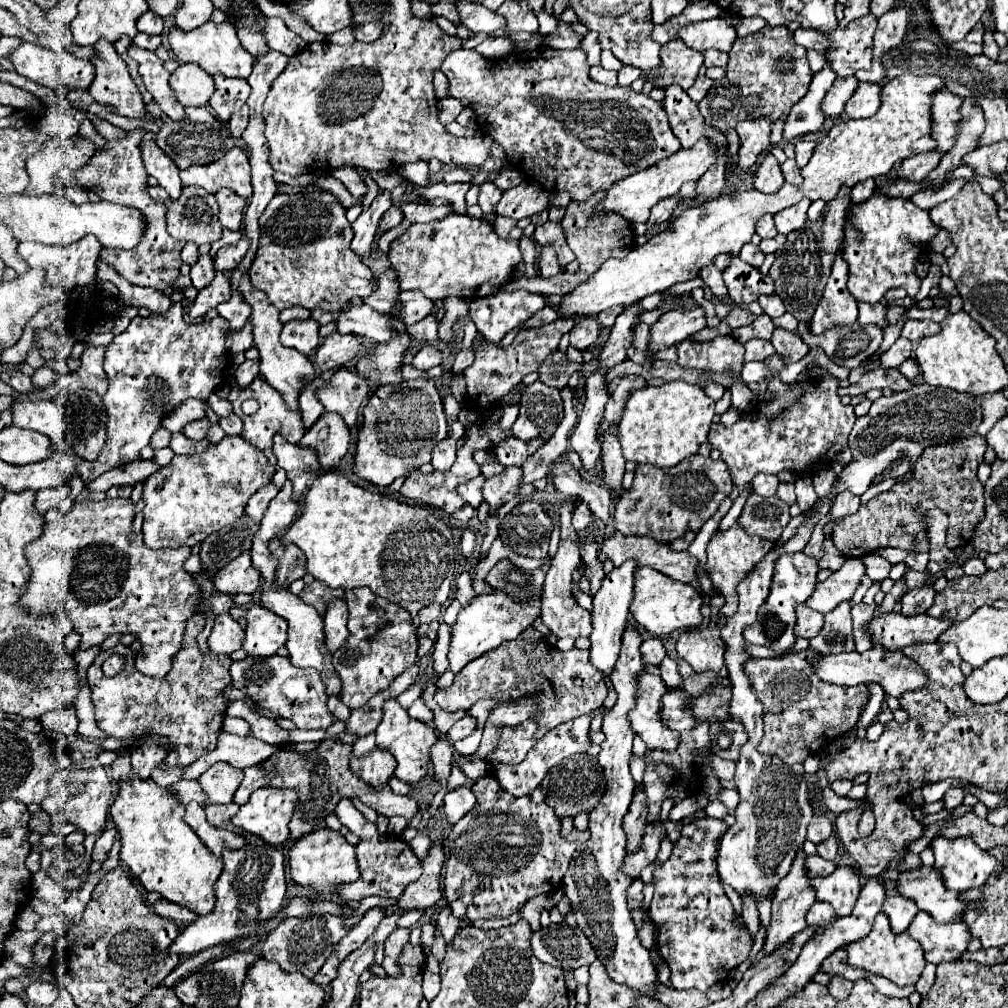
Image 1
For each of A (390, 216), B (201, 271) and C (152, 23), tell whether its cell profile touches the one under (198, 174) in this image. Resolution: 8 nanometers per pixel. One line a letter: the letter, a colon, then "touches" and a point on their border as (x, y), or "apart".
A: apart
B: apart
C: apart

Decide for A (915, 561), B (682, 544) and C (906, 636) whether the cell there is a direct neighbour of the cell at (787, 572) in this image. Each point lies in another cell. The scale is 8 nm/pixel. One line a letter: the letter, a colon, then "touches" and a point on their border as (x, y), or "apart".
A: apart
B: apart
C: apart

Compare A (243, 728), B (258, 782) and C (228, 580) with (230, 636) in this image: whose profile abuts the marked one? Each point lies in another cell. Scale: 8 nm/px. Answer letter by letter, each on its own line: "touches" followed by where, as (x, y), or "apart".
A: apart
B: apart
C: apart

